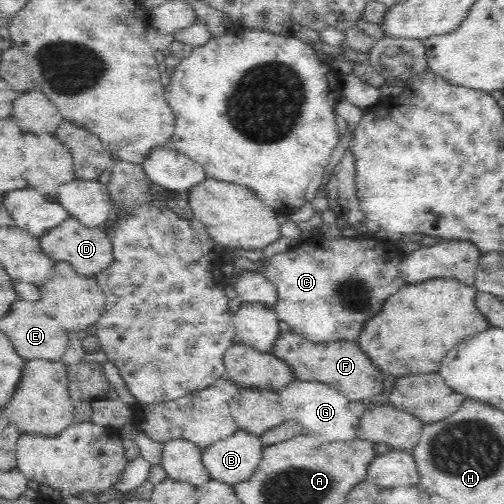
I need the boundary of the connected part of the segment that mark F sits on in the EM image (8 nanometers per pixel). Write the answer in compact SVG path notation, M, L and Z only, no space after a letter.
M287 331L286 334L278 336L270 352L288 363L296 379L327 383L350 400L363 401L380 394L383 390L384 374L368 360L369 356L362 352L357 343L354 344L352 341L314 344L300 334L294 334L294 331Z

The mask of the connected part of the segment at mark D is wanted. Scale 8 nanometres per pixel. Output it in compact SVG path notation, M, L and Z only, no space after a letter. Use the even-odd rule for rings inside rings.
M68 217L62 224L38 237L41 249L55 261L70 263L78 274L95 276L112 262L112 244L101 227L88 228L77 218Z

